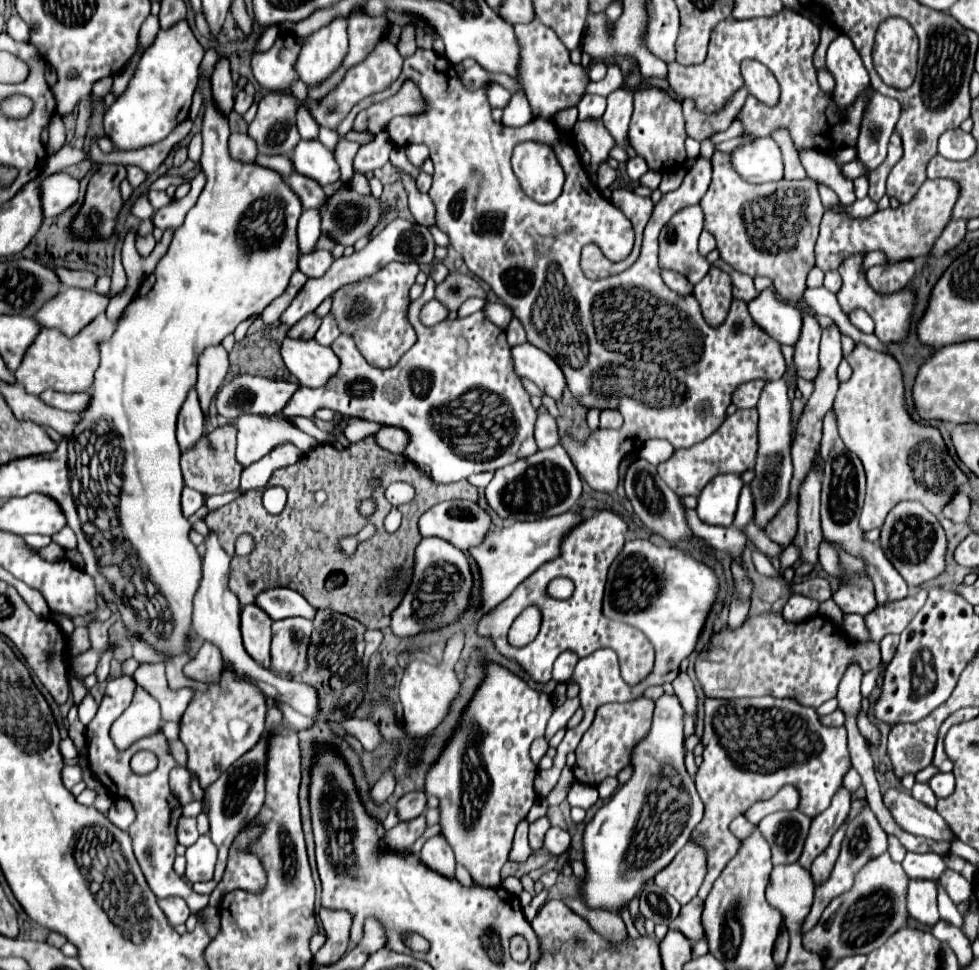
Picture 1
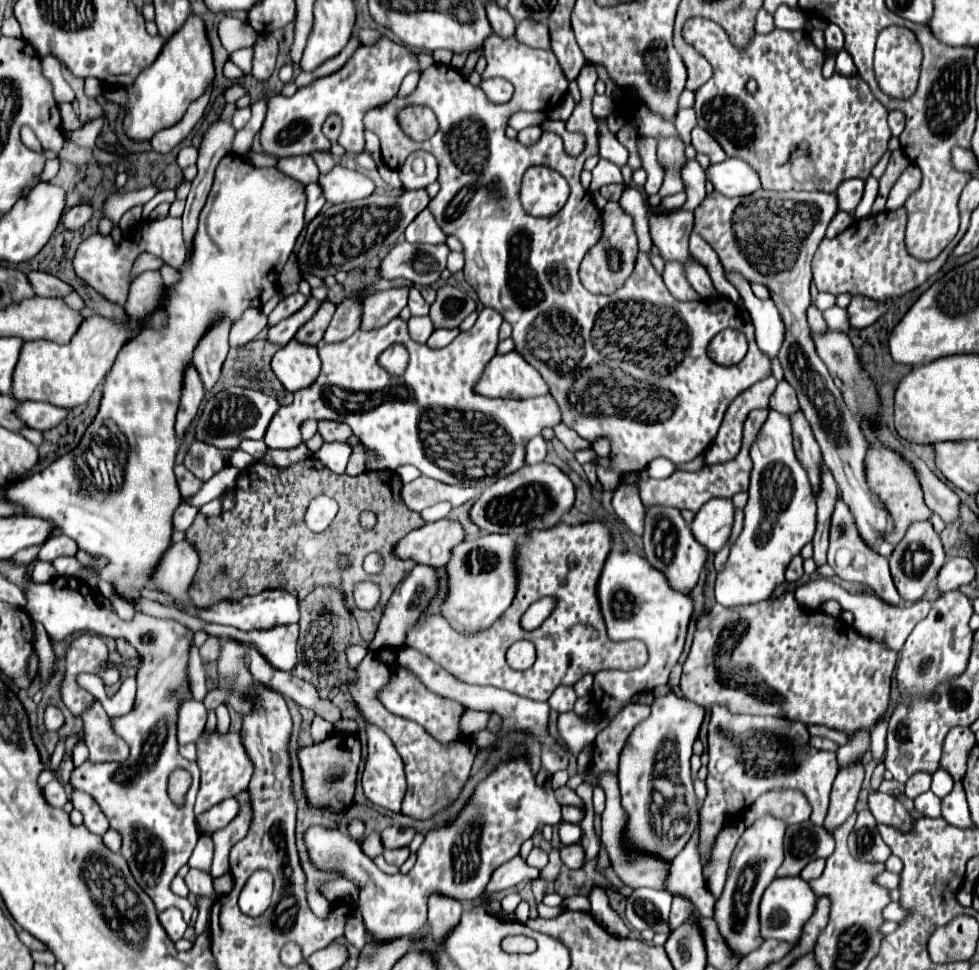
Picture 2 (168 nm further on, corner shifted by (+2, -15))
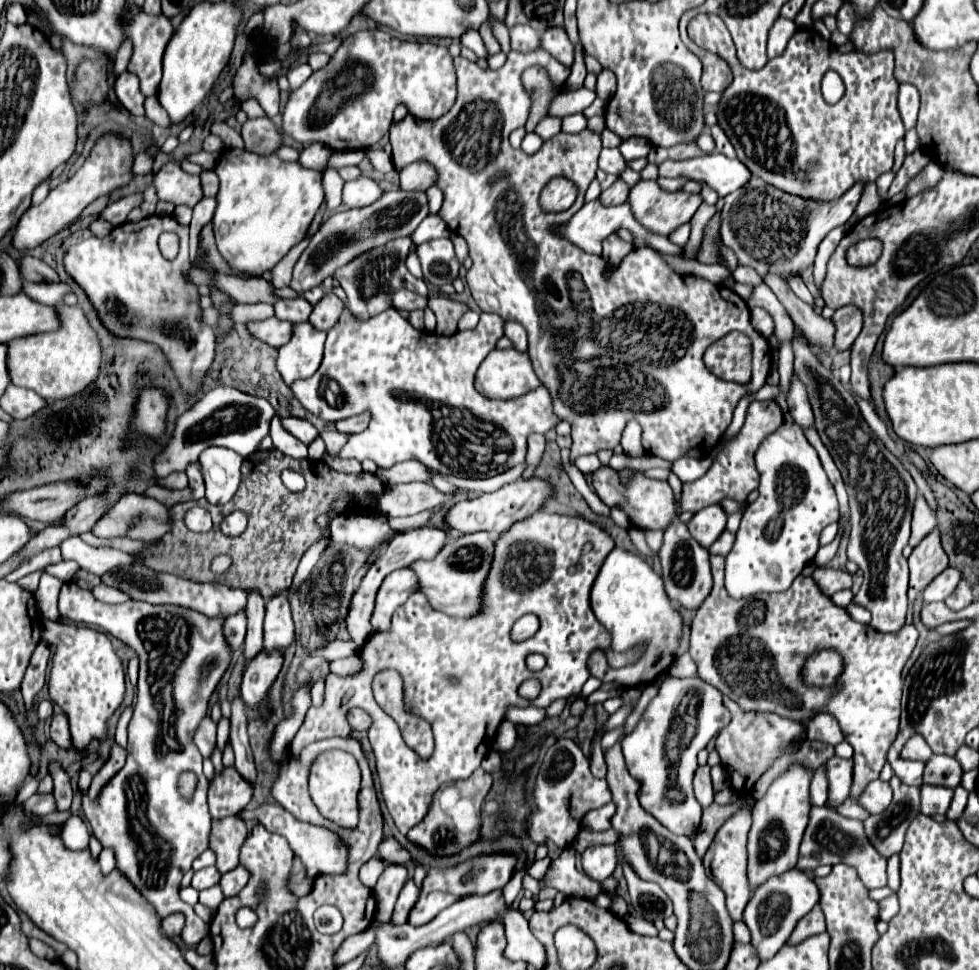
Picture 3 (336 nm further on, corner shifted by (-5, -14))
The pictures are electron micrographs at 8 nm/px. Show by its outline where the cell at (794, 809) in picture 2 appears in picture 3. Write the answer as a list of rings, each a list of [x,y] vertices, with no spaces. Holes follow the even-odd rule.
[[[824,764],[814,774],[814,782],[810,786],[810,800],[812,800],[812,806],[824,806],[828,800],[828,776],[826,776]]]

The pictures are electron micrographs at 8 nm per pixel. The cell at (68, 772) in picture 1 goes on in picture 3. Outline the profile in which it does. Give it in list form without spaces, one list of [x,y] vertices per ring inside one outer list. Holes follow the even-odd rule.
[[[34,794],[34,796],[30,796],[30,798],[24,802],[22,810],[24,810],[26,814],[34,814],[34,816],[44,816],[44,814],[56,812],[54,796],[52,796],[52,794],[42,794],[42,796]]]

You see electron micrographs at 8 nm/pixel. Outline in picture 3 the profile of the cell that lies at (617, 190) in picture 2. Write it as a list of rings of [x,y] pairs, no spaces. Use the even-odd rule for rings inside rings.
[[[618,178],[608,190],[604,190],[604,192],[600,194],[600,202],[602,202],[604,206],[616,206],[616,204],[622,204],[622,202],[628,200],[628,192],[630,192],[628,184],[626,184],[622,178]]]

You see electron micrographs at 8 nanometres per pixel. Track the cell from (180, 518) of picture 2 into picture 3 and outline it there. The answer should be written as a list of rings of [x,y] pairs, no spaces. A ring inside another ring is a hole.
[[[124,494],[90,532],[98,538],[134,538],[150,542],[166,534],[166,530],[170,530],[170,526],[166,526],[166,506],[140,494]]]

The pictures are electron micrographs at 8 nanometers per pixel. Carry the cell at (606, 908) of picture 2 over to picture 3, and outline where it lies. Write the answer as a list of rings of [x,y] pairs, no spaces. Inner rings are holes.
[[[614,844],[590,846],[582,854],[584,874],[592,880],[600,882],[602,878],[608,878],[616,866],[618,866],[618,850]]]

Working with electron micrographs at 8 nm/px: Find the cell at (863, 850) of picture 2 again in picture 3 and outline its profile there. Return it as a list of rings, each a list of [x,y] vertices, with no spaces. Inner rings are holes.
[[[896,776],[890,780],[892,790],[900,790],[900,804],[894,802],[884,814],[868,816],[864,820],[866,836],[874,842],[874,848],[884,856],[898,854],[904,844],[904,834],[910,822],[920,814],[920,788],[906,786]]]

